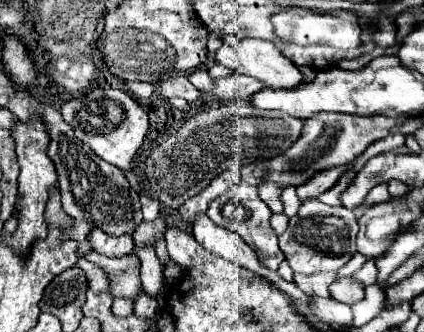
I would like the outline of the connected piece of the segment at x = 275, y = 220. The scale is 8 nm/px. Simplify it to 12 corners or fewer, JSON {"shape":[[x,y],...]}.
{"shape":[[273,214],[270,224],[277,236],[286,231],[289,218]]}

